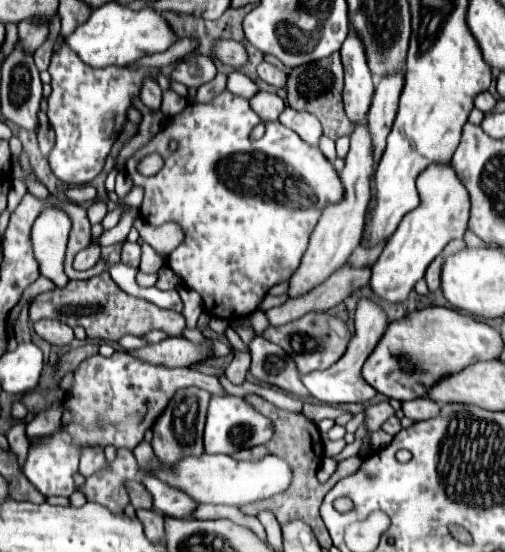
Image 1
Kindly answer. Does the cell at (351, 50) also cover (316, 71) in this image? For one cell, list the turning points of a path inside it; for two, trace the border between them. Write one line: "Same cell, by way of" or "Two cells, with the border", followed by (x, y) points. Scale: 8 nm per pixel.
Two cells, with the border (340, 51), (340, 61), (342, 67), (344, 68), (344, 90), (342, 93), (342, 101), (349, 122)

